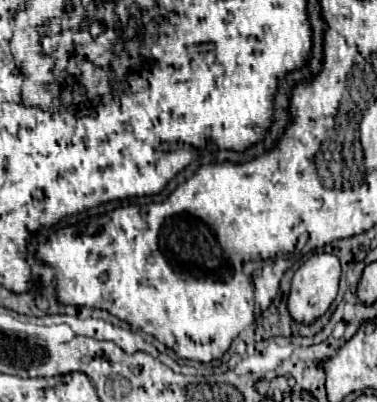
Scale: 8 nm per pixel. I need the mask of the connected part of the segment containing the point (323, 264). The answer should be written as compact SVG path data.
M314 253L310 259L306 259L292 277L292 287L290 287L290 297L288 297L290 317L296 323L312 325L318 317L322 317L330 309L332 301L336 299L340 278L340 261L338 261L336 255Z

